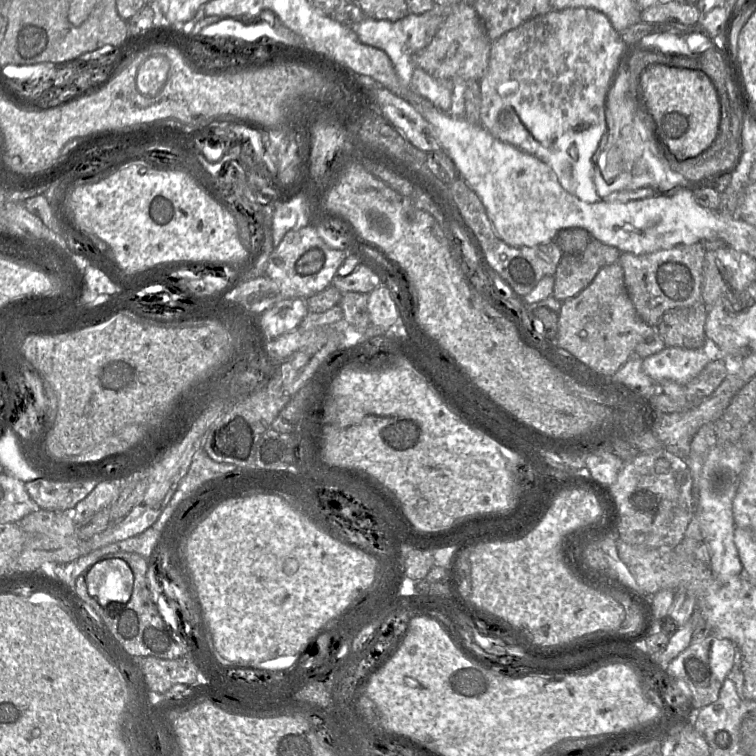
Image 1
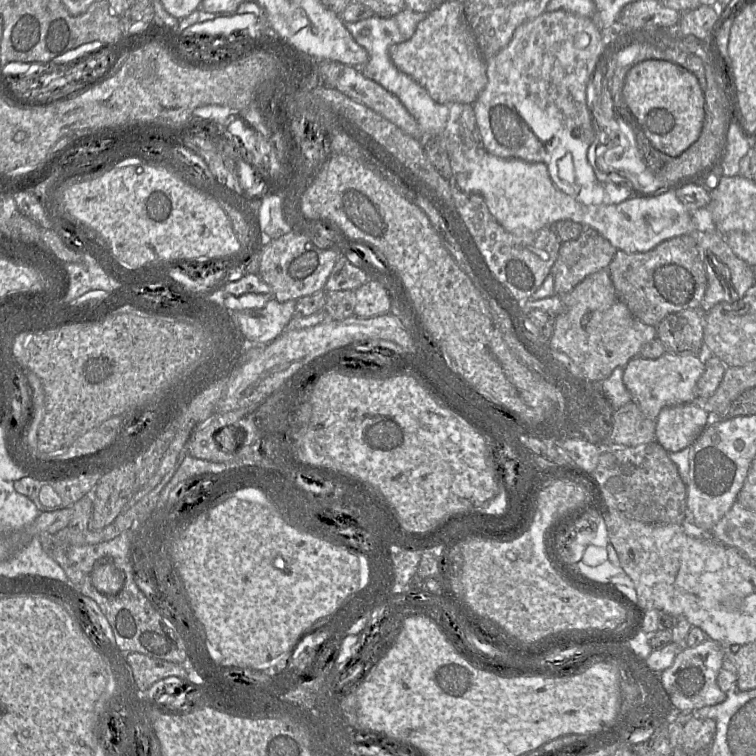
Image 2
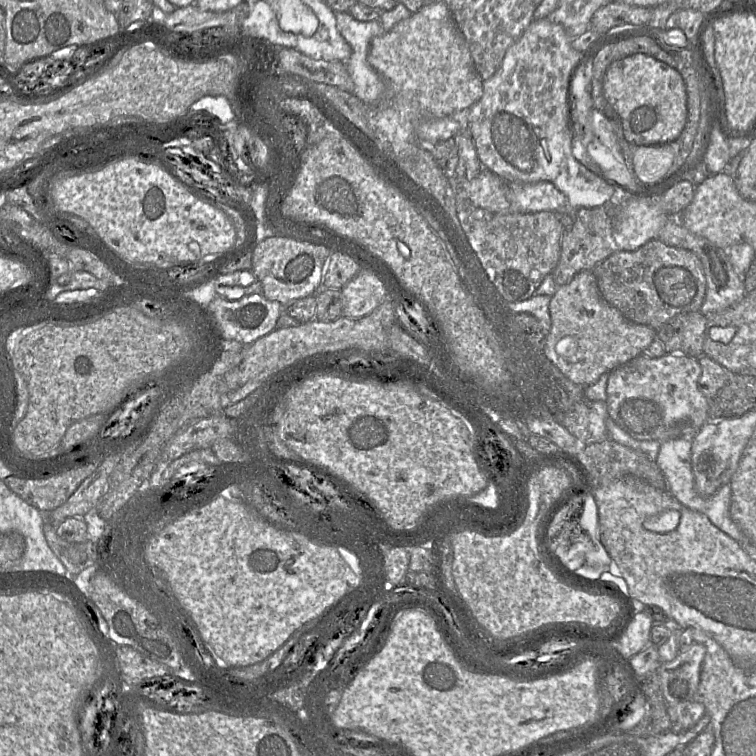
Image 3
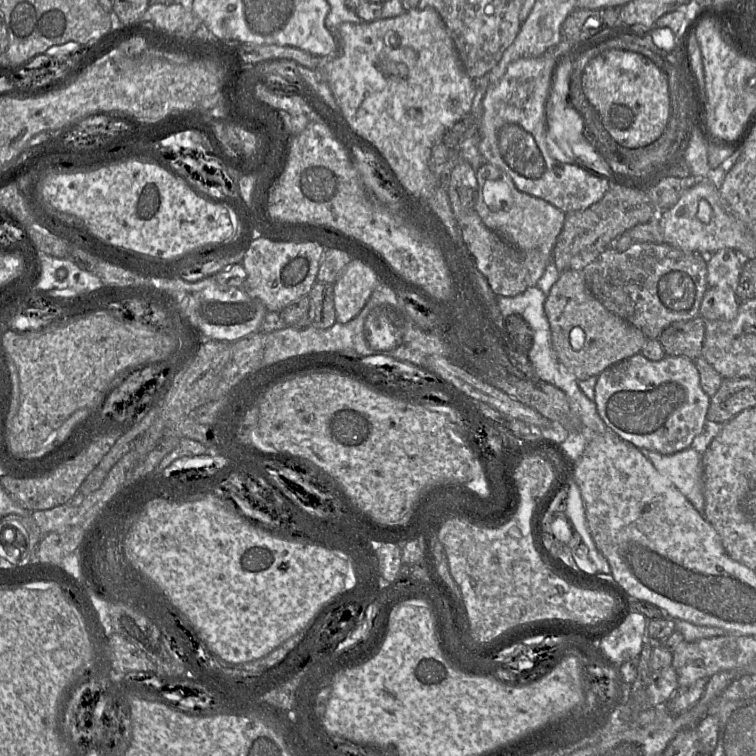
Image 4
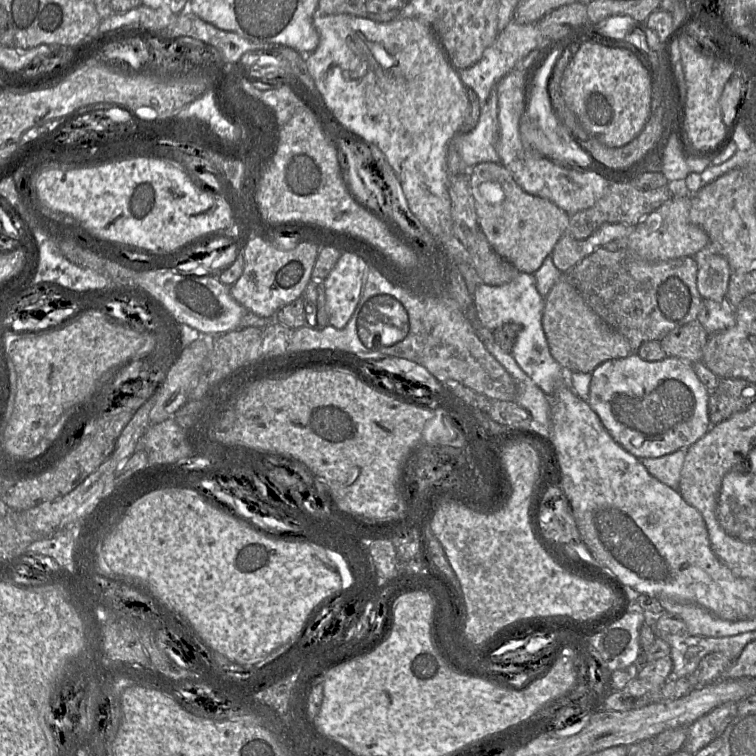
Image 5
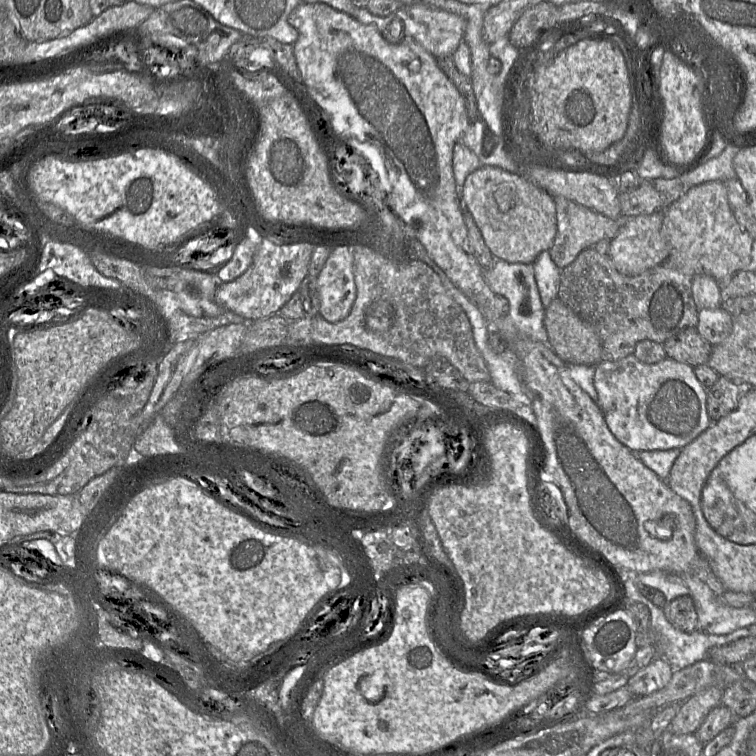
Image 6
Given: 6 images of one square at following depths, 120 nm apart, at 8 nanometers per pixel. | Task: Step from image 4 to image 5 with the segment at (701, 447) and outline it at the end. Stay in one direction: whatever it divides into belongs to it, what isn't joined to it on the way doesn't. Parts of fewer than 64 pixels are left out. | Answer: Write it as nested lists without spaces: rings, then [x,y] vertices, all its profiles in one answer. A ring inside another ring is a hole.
[[[680,449],[661,457],[639,460],[654,478],[668,487],[678,490],[686,453],[687,449]]]

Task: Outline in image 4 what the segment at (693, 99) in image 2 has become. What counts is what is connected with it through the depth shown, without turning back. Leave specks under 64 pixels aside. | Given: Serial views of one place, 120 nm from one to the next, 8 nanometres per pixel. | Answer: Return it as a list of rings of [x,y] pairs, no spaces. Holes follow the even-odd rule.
[[[604,50],[588,61],[581,84],[587,100],[600,114],[604,128],[619,145],[647,146],[666,129],[672,108],[668,79],[644,55],[627,50]]]

